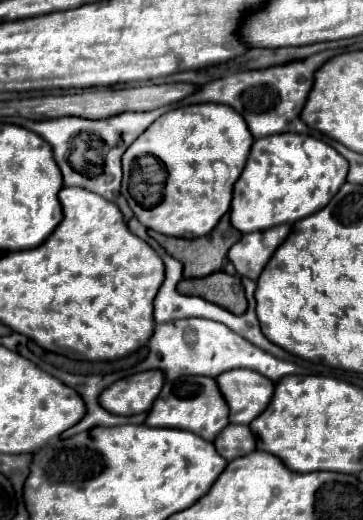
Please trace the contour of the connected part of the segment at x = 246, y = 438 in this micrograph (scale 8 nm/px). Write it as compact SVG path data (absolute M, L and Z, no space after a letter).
M228 425L214 441L214 447L226 461L232 461L256 451L256 435L248 425Z

